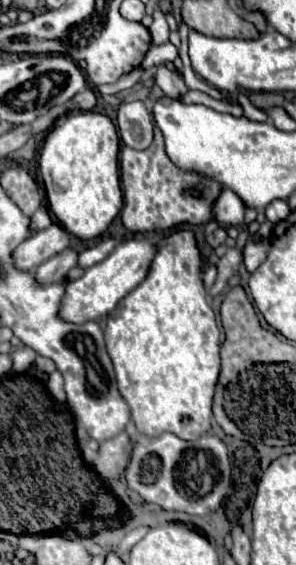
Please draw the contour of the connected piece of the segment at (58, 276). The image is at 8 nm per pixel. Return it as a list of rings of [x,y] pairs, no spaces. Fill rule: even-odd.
[[[67,248],[65,252],[49,258],[45,264],[35,268],[35,276],[37,280],[41,280],[41,284],[51,284],[51,282],[63,284],[65,274],[69,272],[69,268],[77,266],[77,260],[79,260],[79,254],[73,248]]]

